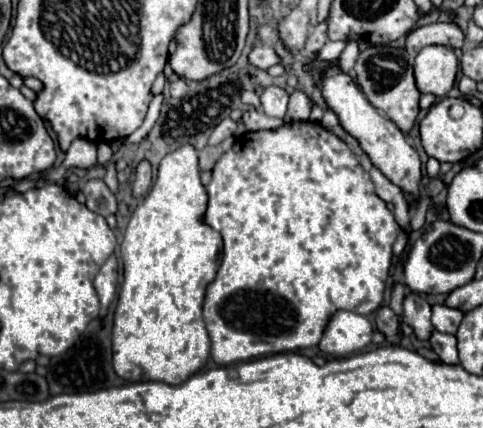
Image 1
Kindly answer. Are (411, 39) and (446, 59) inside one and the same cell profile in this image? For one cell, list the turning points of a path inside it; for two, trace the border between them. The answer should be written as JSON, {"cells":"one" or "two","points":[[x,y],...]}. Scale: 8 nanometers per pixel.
{"cells":"two","points":[[415,57],[420,53],[420,50],[422,50],[422,48],[433,45],[446,46],[446,48],[451,48],[452,50],[455,50],[458,53]]}

